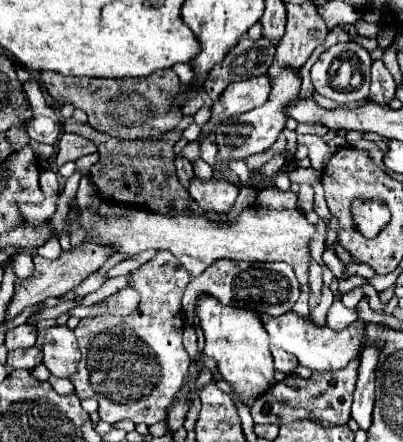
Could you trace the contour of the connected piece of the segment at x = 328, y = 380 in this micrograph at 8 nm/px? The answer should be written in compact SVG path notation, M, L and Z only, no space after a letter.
M353 361L351 365L335 373L313 373L309 381L301 377L287 377L271 385L271 389L263 393L263 397L257 397L251 403L251 417L255 423L277 423L277 425L285 425L293 419L313 419L323 425L343 425L351 417L349 413L357 381L357 367L359 361Z

